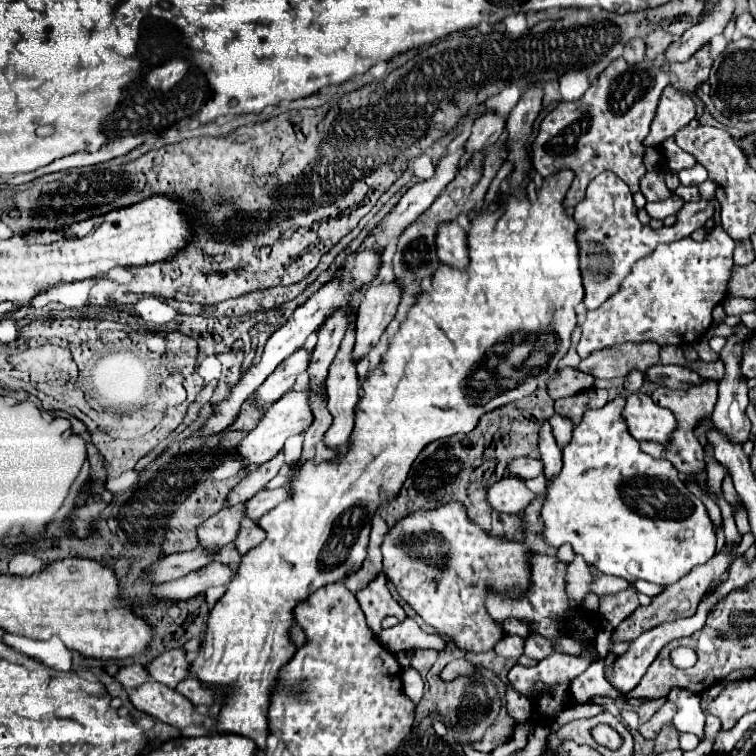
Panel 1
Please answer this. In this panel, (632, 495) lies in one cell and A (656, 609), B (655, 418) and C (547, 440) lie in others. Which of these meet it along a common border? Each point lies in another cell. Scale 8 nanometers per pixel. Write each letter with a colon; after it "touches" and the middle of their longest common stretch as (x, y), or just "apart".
A: touches (690, 571)
B: touches (626, 423)
C: touches (560, 468)

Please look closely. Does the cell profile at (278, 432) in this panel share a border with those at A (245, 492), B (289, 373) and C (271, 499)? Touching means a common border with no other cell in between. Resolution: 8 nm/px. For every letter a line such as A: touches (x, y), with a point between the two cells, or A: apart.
A: touches (265, 462)
B: touches (278, 398)
C: apart

